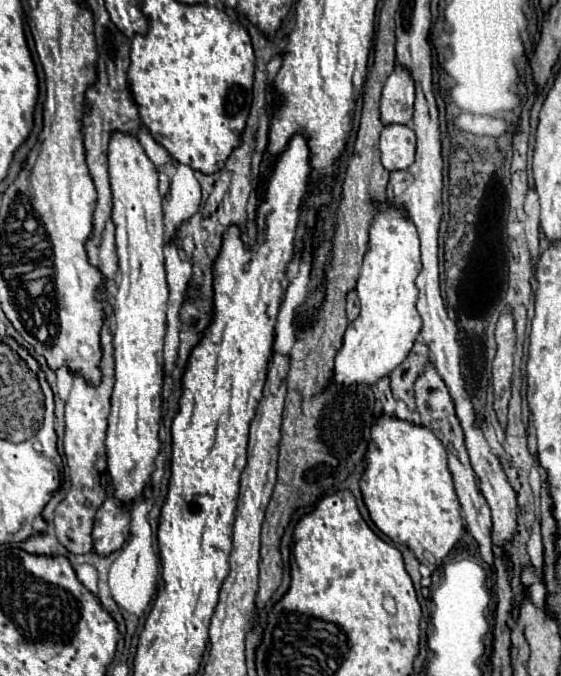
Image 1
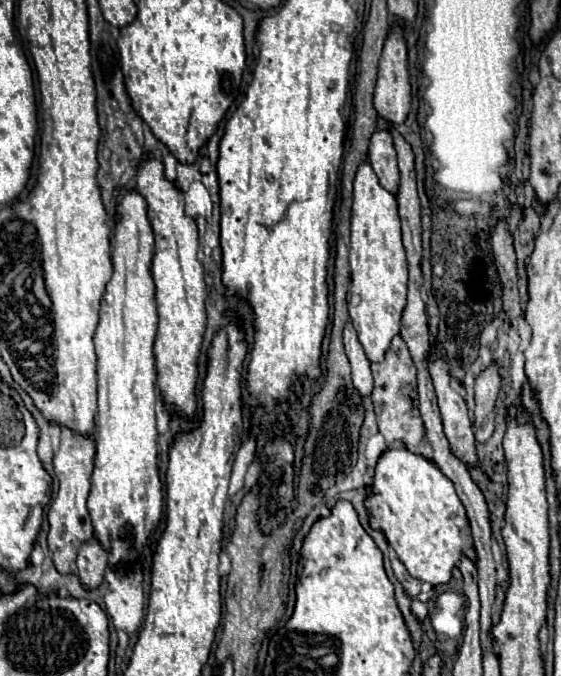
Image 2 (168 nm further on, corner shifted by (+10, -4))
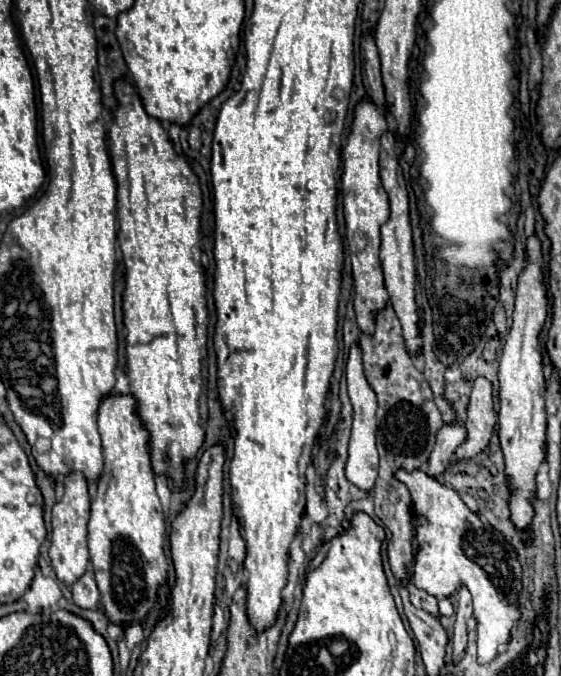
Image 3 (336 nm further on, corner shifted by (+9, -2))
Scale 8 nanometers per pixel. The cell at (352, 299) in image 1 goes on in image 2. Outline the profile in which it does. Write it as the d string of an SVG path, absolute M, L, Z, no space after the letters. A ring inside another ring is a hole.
M350 322L344 326L344 346L346 346L346 356L350 360L350 366L352 366L352 384L360 392L360 396L366 398L372 394L372 388L374 388L372 374L370 374L370 362Z

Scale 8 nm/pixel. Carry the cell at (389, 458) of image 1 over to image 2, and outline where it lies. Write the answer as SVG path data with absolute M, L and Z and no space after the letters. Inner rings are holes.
M386 450L376 464L374 484L368 488L368 494L370 496L366 500L366 508L370 512L372 528L384 532L388 544L394 548L412 578L428 582L432 586L448 584L452 570L462 556L476 564L476 550L466 510L454 490L454 484L440 472L440 468L432 460L424 460L410 450Z

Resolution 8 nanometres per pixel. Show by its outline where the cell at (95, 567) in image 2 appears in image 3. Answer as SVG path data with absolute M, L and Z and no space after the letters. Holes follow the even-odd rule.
M89 568L77 580L77 584L71 586L71 592L73 592L75 604L79 604L81 608L97 608L101 594L99 594L99 588L97 588L97 582L95 582L95 576L93 576L93 568Z

